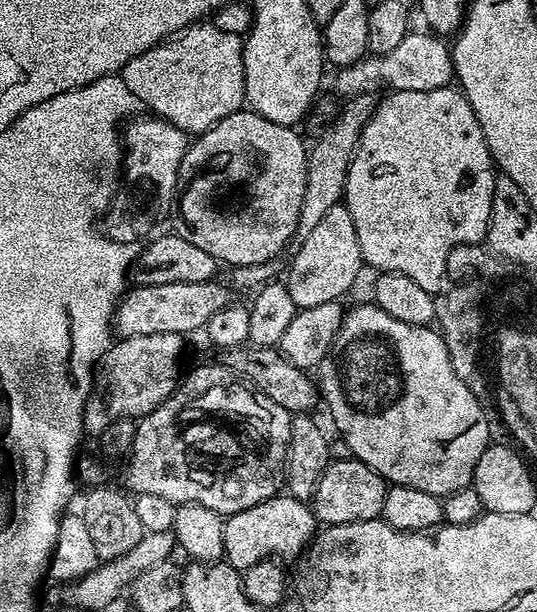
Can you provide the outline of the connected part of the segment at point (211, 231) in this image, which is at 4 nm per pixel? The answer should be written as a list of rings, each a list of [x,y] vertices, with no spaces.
[[[240,110],[229,114],[225,118],[221,118],[216,122],[219,128],[233,128],[233,140],[239,140],[239,136],[243,140],[251,140],[253,144],[253,154],[260,157],[259,167],[254,173],[255,177],[261,178],[261,186],[257,186],[257,190],[253,192],[253,200],[225,208],[223,214],[217,212],[201,212],[197,210],[197,204],[174,204],[173,220],[175,216],[174,231],[181,238],[188,239],[198,249],[205,250],[207,254],[211,254],[215,261],[225,266],[249,266],[250,264],[264,264],[267,260],[274,260],[280,254],[282,248],[286,249],[291,243],[292,236],[295,235],[295,227],[297,226],[297,218],[301,214],[301,198],[305,198],[305,178],[307,177],[307,153],[308,145],[303,145],[301,137],[295,133],[294,127],[278,124],[277,122],[269,122],[269,118],[265,118],[261,114],[250,110]]]

